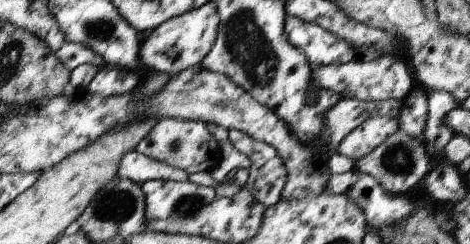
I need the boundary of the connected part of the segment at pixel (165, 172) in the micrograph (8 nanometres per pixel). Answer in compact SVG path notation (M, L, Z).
M137 150L128 152L121 159L117 176L137 184L148 180L172 180L181 182L188 180L189 173L180 168L148 157Z

